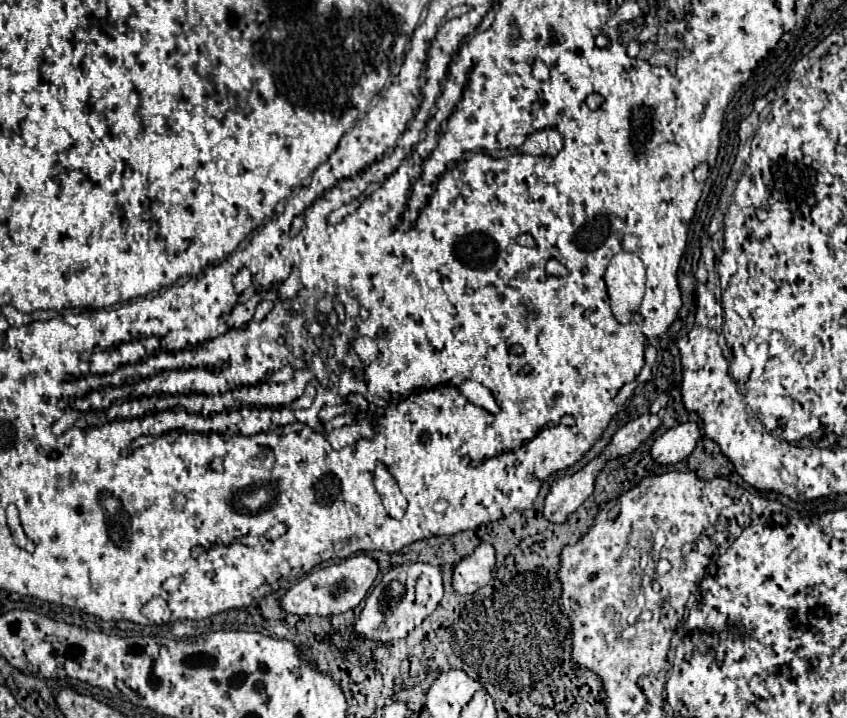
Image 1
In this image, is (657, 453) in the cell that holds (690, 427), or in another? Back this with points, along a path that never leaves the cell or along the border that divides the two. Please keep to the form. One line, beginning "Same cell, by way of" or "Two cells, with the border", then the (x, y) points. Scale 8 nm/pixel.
Same cell, by way of (684, 429), (657, 452)

